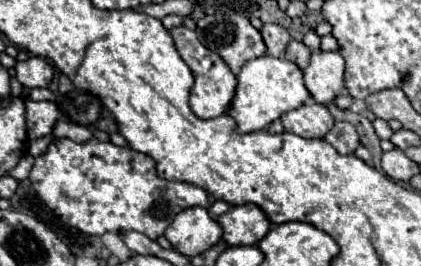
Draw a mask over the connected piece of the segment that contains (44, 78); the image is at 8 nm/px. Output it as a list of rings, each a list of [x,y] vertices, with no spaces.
[[[28,58],[16,64],[16,80],[26,88],[44,88],[52,80],[52,66],[44,58]]]

